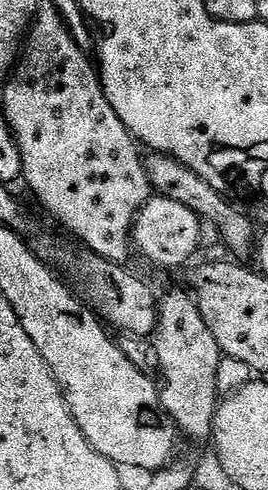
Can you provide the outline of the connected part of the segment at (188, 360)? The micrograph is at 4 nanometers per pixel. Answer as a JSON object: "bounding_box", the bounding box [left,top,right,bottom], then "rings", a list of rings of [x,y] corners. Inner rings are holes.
{"bounding_box":[152,288,224,442],"rings":[[[189,288],[170,289],[161,294],[158,325],[154,328],[152,340],[158,356],[157,372],[162,373],[160,392],[167,415],[177,425],[183,438],[209,442],[220,404],[218,372],[224,354],[216,343],[216,335],[212,335],[208,323],[204,323],[200,307]]]}

